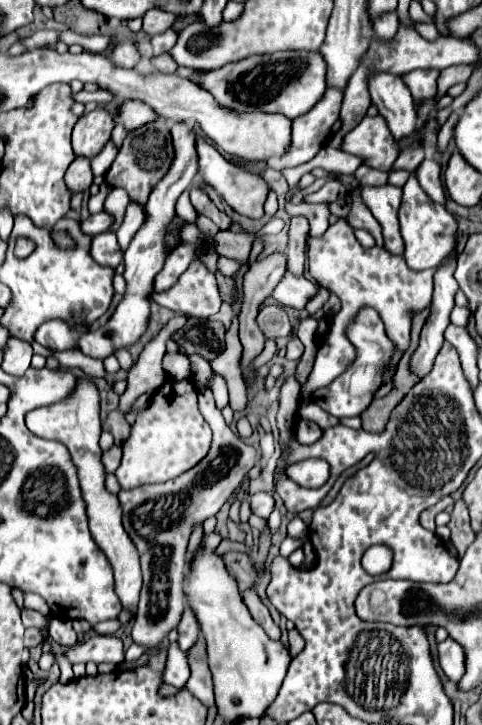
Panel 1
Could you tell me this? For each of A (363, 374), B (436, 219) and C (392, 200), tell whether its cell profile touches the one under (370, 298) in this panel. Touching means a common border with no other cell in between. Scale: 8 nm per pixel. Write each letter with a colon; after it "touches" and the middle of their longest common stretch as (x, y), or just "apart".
A: touches (385, 332)
B: touches (415, 268)
C: touches (392, 253)

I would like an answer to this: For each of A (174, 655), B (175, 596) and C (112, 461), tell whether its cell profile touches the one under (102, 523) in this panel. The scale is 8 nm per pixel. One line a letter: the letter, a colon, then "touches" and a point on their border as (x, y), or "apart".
A: apart
B: touches (137, 552)
C: touches (102, 462)

